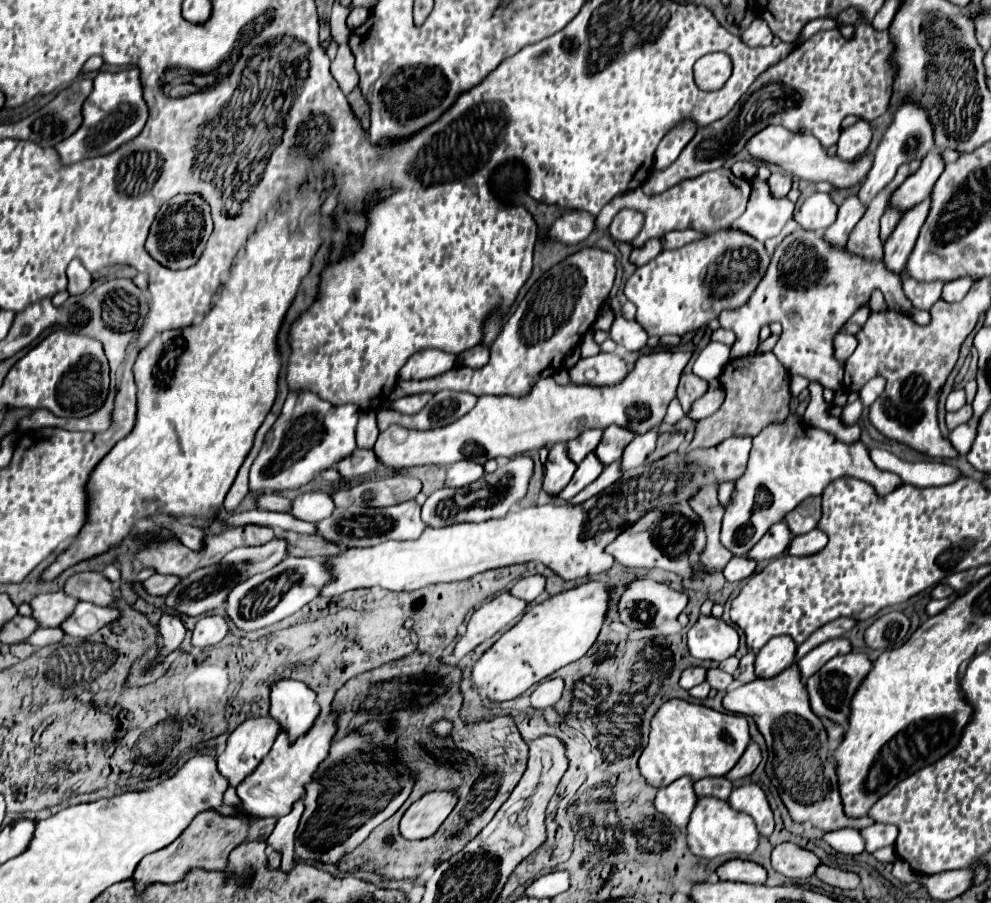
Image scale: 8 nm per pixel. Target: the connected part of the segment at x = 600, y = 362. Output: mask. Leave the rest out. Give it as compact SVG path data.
M600 352L592 358L580 358L574 368L570 368L570 380L574 384L592 384L592 386L610 386L622 382L628 374L626 362L618 354Z

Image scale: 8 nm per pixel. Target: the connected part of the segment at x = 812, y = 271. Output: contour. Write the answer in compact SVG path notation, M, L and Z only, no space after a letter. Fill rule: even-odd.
M798 228L790 236L786 236L778 244L778 248L774 250L770 266L768 266L764 278L760 280L760 286L754 290L752 298L744 306L740 306L740 310L724 310L724 314L720 314L720 318L718 318L718 322L722 328L732 330L736 334L736 342L732 346L732 358L742 358L746 354L756 352L760 328L770 322L780 322L782 333L777 345L774 346L774 354L784 364L784 368L790 374L798 374L798 376L808 378L810 382L820 382L820 386L824 386L824 388L838 390L842 386L844 364L840 360L834 360L832 338L846 324L846 320L860 306L864 306L870 300L870 294L874 290L880 290L884 294L888 308L900 310L906 314L912 310L912 304L908 302L908 298L902 292L902 278L894 272L888 272L888 268L882 262L864 260L854 254L850 254L850 260L848 260L846 250L828 246L828 242L824 242L818 232L808 232L804 228Z

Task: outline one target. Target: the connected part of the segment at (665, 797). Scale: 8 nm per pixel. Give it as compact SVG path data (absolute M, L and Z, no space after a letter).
M688 776L678 778L666 788L660 788L656 794L656 810L664 814L676 828L684 830L690 822L690 814L698 802L694 794L692 780Z

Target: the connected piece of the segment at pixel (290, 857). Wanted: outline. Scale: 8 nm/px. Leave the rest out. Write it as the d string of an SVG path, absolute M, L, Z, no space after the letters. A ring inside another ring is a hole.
M304 800L296 802L292 806L290 814L278 818L272 834L266 840L266 844L272 850L276 850L276 852L282 854L282 864L280 864L282 872L290 872L292 864L296 864L296 860L294 860L294 832L298 828L302 812L304 812Z

